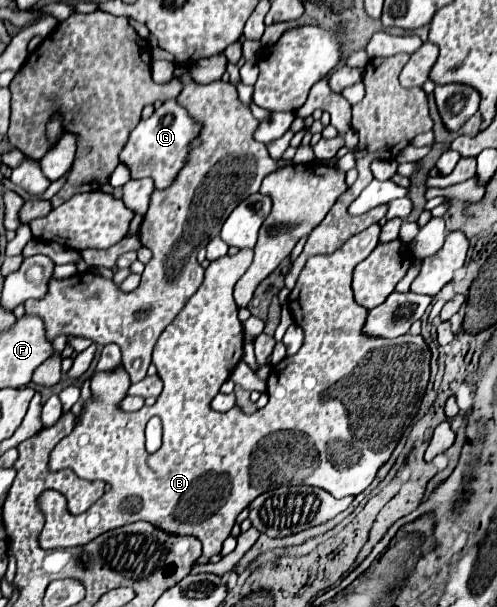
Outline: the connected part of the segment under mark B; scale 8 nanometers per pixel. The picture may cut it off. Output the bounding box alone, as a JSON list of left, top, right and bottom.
[39,224,431,558]

